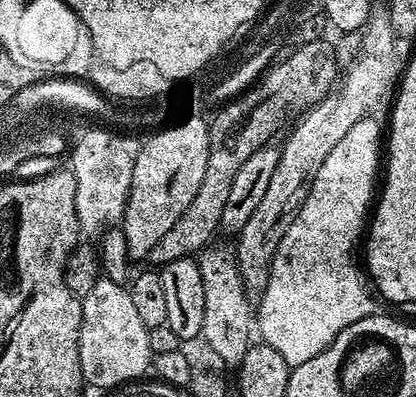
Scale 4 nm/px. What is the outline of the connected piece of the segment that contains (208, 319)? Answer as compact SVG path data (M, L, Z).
M212 243L198 255L198 266L203 279L203 328L200 337L218 353L228 369L238 369L243 356L252 343L253 308L242 284L237 268L236 247L234 245Z

